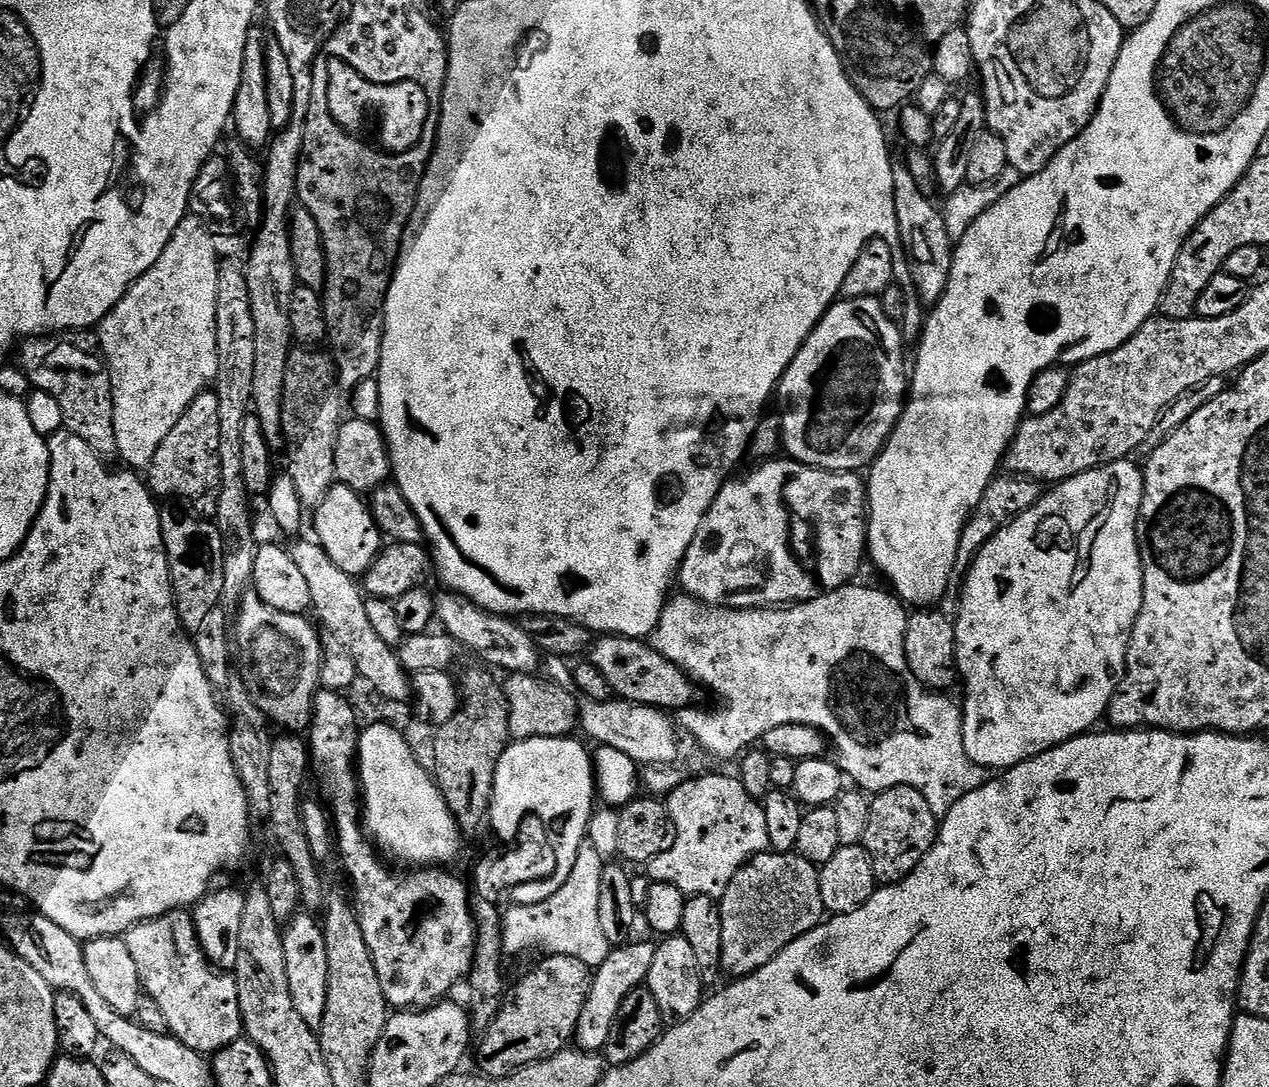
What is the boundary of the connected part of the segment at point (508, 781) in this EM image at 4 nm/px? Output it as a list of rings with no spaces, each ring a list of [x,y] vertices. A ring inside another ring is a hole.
[[[530,738],[509,743],[498,762],[494,778],[490,828],[500,828],[504,836],[512,836],[516,824],[520,824],[520,816],[524,816],[528,808],[536,808],[536,812],[544,812],[548,820],[554,821],[555,842],[560,844],[560,872],[556,872],[556,880],[548,884],[532,884],[532,888],[517,885],[510,892],[516,904],[537,904],[562,890],[562,882],[566,882],[570,870],[574,870],[578,850],[586,843],[588,824],[594,811],[592,803],[597,803],[597,800],[593,757],[576,738]]]

